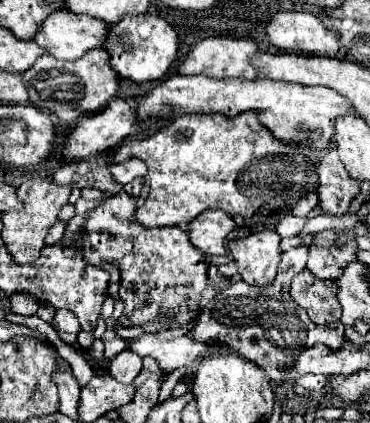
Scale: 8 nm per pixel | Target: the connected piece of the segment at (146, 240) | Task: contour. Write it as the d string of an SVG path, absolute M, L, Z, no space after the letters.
M143 177L133 179L121 193L109 197L89 213L87 223L83 225L83 257L91 265L115 261L121 269L119 295L125 301L125 317L121 317L121 325L145 325L157 313L171 315L173 327L193 323L199 315L199 295L209 283L207 261L197 249L193 249L183 229L175 225L145 229L143 225L137 225L129 213L125 213L127 207L135 207L143 183Z

